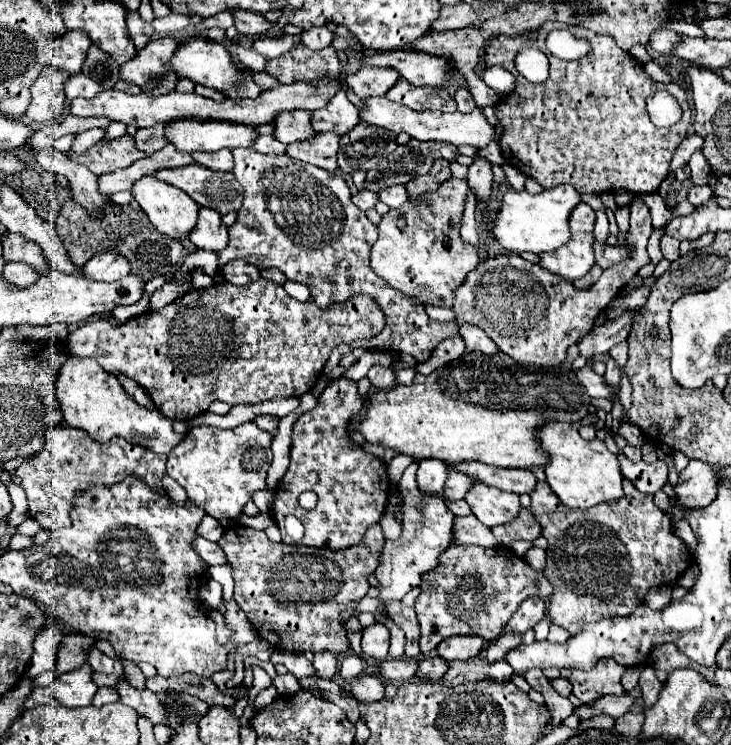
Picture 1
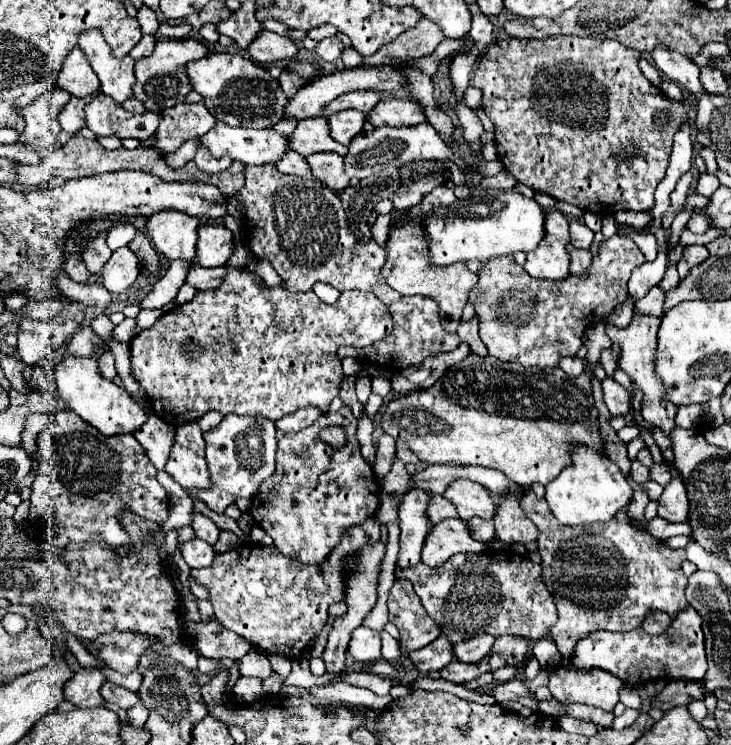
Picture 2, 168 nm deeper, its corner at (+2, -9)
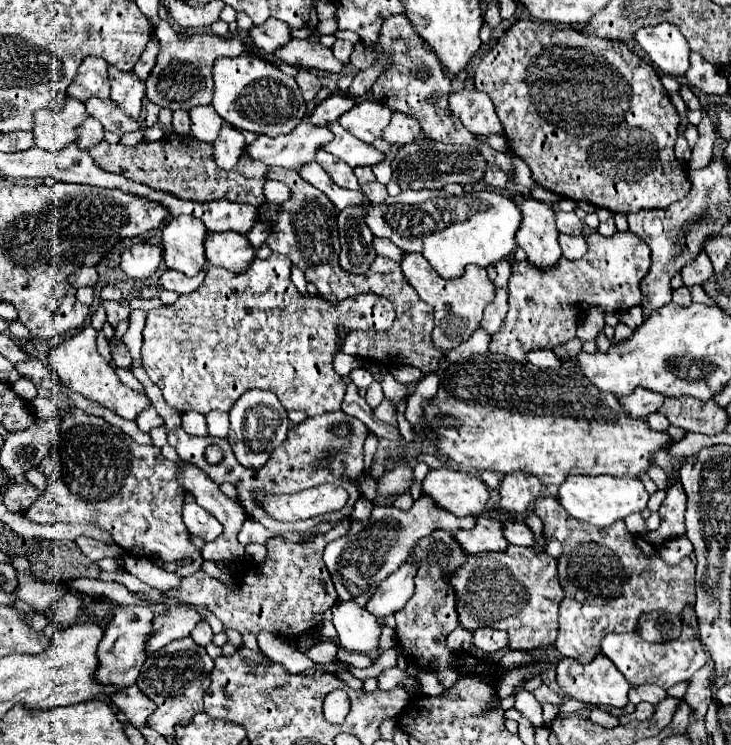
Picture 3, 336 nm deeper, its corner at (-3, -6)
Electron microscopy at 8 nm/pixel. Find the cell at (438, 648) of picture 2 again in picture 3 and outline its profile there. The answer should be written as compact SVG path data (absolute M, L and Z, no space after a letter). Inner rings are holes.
M456 627L446 637L446 647L450 649L450 653L470 653L472 651L472 633L466 631L464 627Z

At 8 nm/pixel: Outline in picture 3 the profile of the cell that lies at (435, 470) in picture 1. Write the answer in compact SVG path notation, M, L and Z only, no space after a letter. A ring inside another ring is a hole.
M410 555L408 561L398 567L398 571L394 571L388 579L382 581L382 587L376 589L366 609L376 617L386 617L400 611L414 593L414 577L416 577L416 565Z

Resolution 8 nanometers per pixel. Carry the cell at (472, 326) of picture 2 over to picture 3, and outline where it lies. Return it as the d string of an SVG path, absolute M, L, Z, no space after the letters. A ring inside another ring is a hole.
M502 289L502 291L496 293L494 301L486 305L484 317L482 317L482 321L480 321L480 327L482 327L488 335L494 335L494 333L500 329L502 319L506 317L506 299L508 299L508 295L506 295L506 291Z

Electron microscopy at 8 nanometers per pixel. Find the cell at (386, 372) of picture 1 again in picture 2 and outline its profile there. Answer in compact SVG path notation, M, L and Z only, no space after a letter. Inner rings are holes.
M357 376L355 388L357 388L357 398L359 398L359 402L365 404L367 398L371 396L371 378L369 378L369 376Z

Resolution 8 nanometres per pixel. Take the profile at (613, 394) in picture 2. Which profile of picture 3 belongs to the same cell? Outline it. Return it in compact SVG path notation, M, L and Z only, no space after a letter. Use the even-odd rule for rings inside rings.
M638 387L630 395L618 397L618 401L630 417L646 419L650 413L658 411L658 407L664 403L664 395L658 395L654 391L646 391L644 387Z

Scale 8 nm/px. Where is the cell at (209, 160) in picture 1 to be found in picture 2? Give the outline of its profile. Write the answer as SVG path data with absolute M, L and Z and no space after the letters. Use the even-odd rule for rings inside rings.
M205 148L197 150L195 162L197 162L197 168L207 172L207 174L219 174L219 172L223 172L223 170L227 170L231 166L229 158L213 158L209 154L209 150L205 150Z

